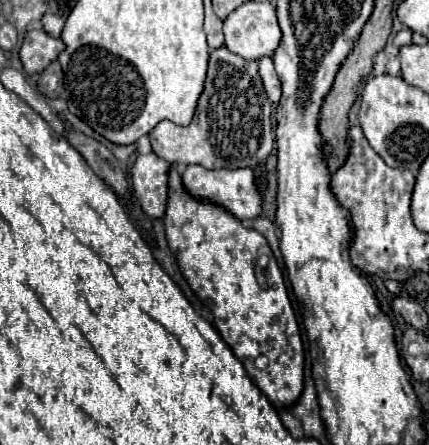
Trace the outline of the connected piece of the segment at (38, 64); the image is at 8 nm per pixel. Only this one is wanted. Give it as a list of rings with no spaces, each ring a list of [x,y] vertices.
[[[35,29],[25,35],[19,59],[23,63],[23,69],[29,75],[35,75],[41,73],[51,61],[55,61],[63,49],[65,43],[61,39],[47,35],[43,29]]]

